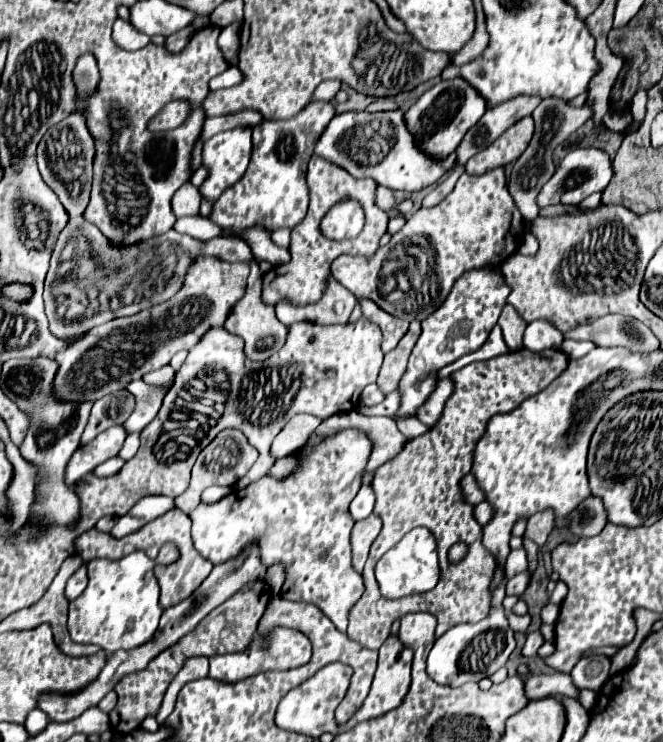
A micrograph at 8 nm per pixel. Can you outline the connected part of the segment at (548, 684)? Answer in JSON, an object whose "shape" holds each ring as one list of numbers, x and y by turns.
{"shape":[[555,672,555,674,533,674,525,678,525,696,529,700,553,696,553,694,563,694,579,700,579,688,573,684,569,674]]}

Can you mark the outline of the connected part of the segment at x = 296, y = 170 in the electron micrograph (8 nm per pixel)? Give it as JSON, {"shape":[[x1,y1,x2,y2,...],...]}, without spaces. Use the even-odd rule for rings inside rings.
{"shape":[[311,102,289,120,263,120,257,124,253,128,253,154,245,176,217,198,209,218,221,226,225,234,233,236,239,236,241,230,255,224,261,224,271,232,299,224,309,206,309,188,305,180,307,162,313,154,317,138,321,138,333,116,335,108,331,102]]}

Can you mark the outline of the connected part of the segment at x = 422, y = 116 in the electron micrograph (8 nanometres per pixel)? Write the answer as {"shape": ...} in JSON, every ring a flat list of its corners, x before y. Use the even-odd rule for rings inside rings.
{"shape":[[463,78,441,80,433,88,429,88,405,114,407,128,415,136,421,150,431,154,433,158,443,158,451,154,459,142,463,140,465,132,485,114,487,102,479,98,477,90,469,86]]}

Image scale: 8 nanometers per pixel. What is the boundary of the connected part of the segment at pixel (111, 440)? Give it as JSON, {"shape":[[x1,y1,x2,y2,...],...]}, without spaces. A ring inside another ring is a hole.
{"shape":[[111,426,89,444,79,446,65,468,65,484,73,486,83,474,93,472,101,462,117,456,125,438,127,432,123,426]]}

